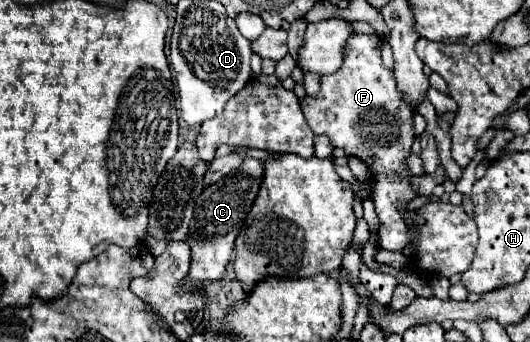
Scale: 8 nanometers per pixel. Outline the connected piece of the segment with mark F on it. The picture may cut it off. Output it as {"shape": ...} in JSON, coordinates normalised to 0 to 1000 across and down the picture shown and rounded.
{"shape":[[[660,105],[649,146],[649,193],[638,211],[606,228],[604,269],[566,292],[577,357],[592,392],[619,398],[634,433],[645,433],[657,456],[679,462],[698,485],[698,585],[706,591],[717,643],[717,713],[728,731],[758,731],[770,713],[770,690],[766,649],[751,626],[747,591],[770,591],[789,573],[774,538],[781,509],[766,491],[766,462],[774,456],[777,415],[785,404],[781,316],[758,292],[743,234],[743,205],[732,205],[721,187],[713,105]]]}

